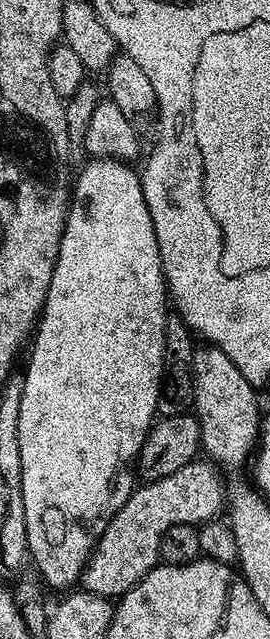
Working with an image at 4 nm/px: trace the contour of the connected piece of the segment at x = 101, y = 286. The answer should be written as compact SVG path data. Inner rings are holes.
M92 158L91 163L87 163L83 167L83 172L73 179L73 194L69 199L69 210L67 212L67 223L63 227L63 236L61 237L61 245L59 246L59 256L57 257L57 265L53 273L53 281L51 288L47 294L47 300L43 306L43 313L39 316L37 330L33 335L31 347L31 360L27 363L27 371L23 375L23 396L21 397L21 409L19 410L19 448L21 449L21 477L19 478L19 494L23 497L23 516L25 517L25 529L27 530L27 550L29 552L30 562L35 562L37 570L43 574L43 579L51 587L67 587L63 589L71 589L80 582L83 573L83 564L87 562L91 551L99 543L99 539L105 533L107 523L121 509L121 505L125 505L125 501L133 488L136 486L137 479L133 474L133 464L139 458L139 450L145 441L147 432L151 430L151 424L156 422L157 408L159 405L159 388L163 381L163 350L165 349L165 325L169 314L169 292L165 286L163 278L163 262L159 256L157 249L157 233L153 233L153 217L149 217L149 205L145 205L145 193L143 192L143 180L140 172L135 171L134 166L128 165L126 162L117 159L96 159Z

